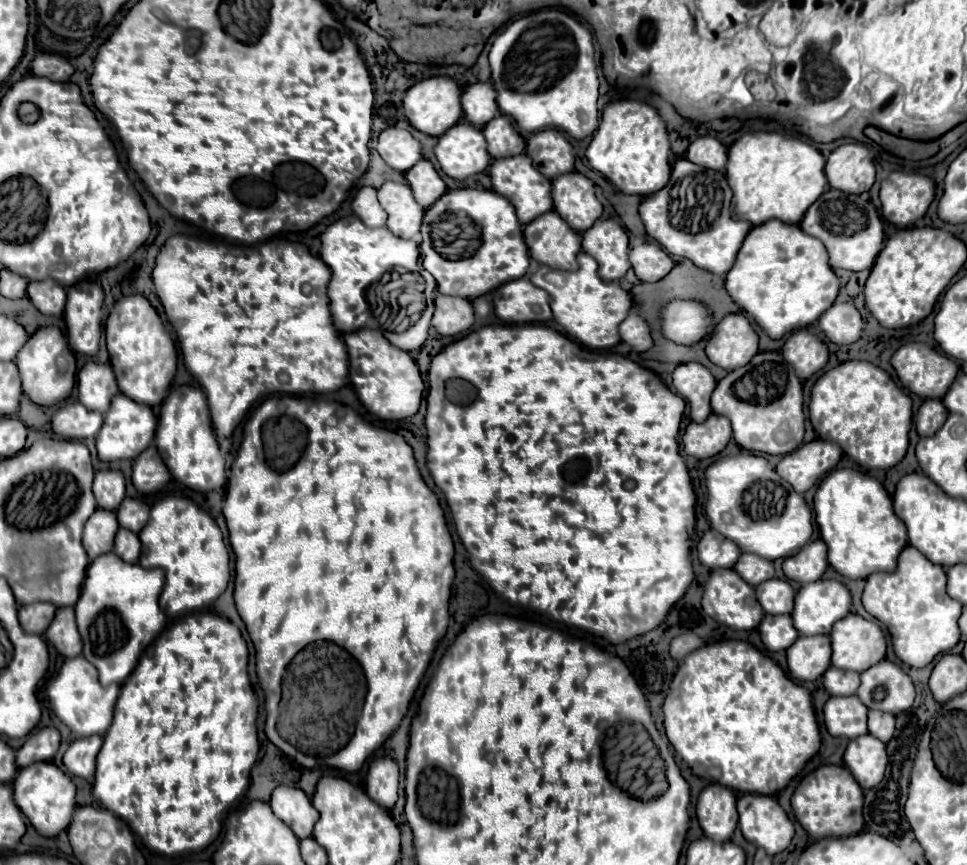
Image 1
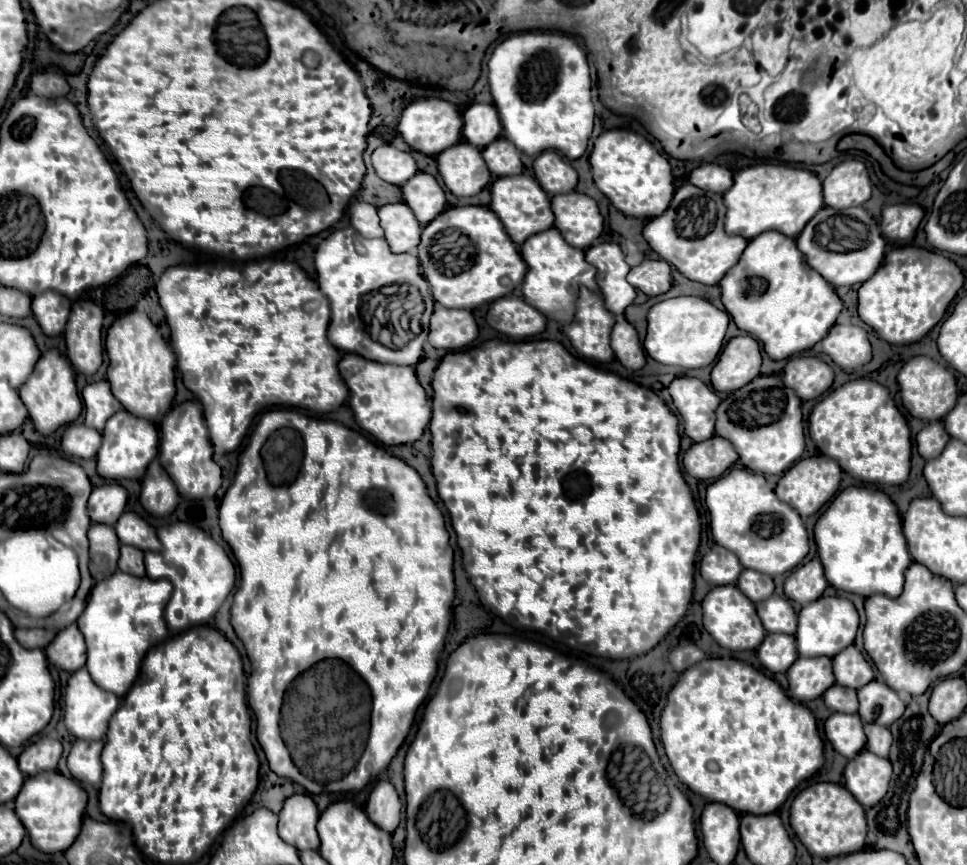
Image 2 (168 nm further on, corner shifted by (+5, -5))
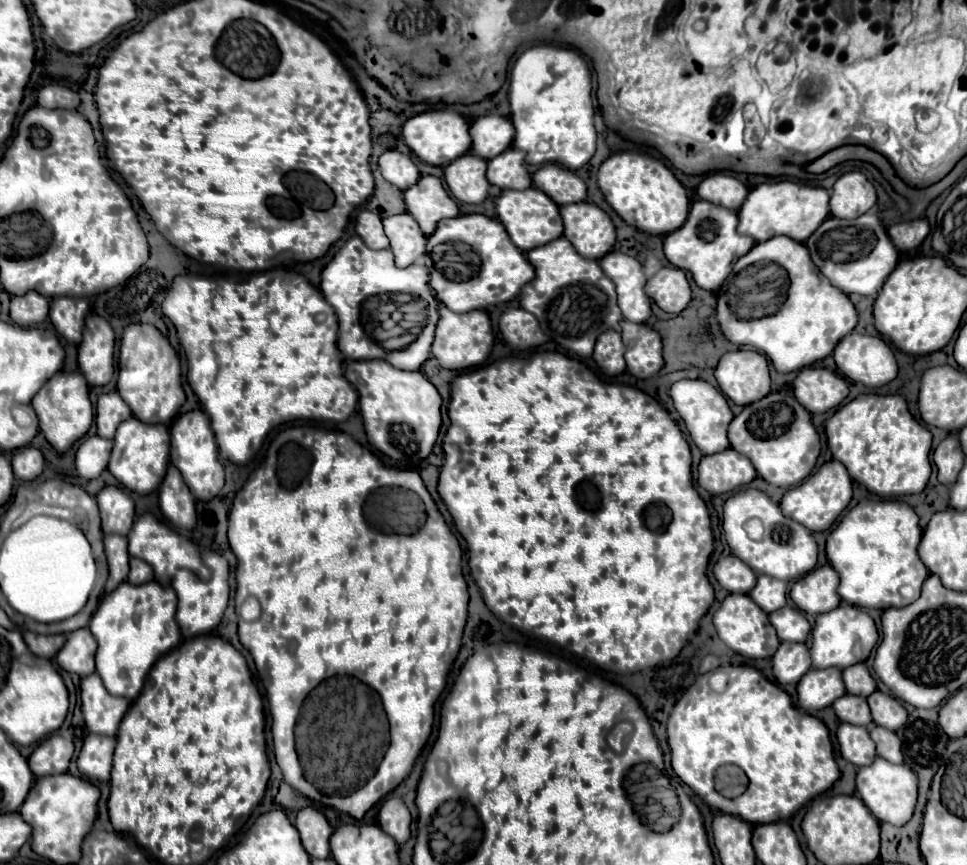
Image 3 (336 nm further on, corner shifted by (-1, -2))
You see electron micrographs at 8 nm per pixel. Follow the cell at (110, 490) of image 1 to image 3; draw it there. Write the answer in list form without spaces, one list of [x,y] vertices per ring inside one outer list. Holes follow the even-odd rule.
[[[103,487],[97,493],[97,505],[101,513],[103,533],[105,535],[119,533],[125,537],[135,517],[135,507],[133,507],[131,497],[119,487]]]

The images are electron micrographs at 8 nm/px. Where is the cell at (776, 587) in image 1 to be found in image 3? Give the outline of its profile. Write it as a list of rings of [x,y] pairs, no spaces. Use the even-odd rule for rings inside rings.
[[[783,607],[775,613],[769,615],[771,625],[777,631],[777,637],[781,641],[791,641],[791,643],[805,643],[811,631],[811,623],[807,621],[807,617],[793,607]]]

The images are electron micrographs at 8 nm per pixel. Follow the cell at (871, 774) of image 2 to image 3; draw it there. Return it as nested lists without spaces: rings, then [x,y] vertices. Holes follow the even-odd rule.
[[[877,757],[869,767],[861,767],[857,771],[857,795],[861,801],[867,805],[867,809],[871,809],[877,821],[891,823],[895,827],[907,825],[907,821],[911,821],[917,807],[917,789],[919,779],[915,777],[913,769],[907,765],[893,765],[883,757]]]

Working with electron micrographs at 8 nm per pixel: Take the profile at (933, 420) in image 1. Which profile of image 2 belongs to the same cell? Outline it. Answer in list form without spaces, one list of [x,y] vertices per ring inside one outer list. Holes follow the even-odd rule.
[[[935,420],[935,422],[929,422],[925,424],[925,428],[917,434],[915,442],[917,442],[917,450],[923,458],[935,458],[941,454],[941,450],[945,448],[949,440],[949,434],[943,426],[941,420]]]

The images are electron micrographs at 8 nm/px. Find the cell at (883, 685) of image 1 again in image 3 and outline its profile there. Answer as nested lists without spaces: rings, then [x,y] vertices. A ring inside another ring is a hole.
[[[875,691],[867,699],[867,703],[869,703],[869,709],[871,709],[875,725],[891,729],[891,731],[897,731],[899,727],[905,725],[907,711],[905,711],[905,707],[895,697],[885,695],[881,691]]]

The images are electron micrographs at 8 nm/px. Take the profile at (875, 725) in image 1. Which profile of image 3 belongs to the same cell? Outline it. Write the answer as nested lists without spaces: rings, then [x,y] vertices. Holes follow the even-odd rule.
[[[873,725],[873,727],[869,729],[869,735],[871,735],[871,739],[873,739],[875,745],[877,745],[877,755],[879,755],[879,757],[883,757],[883,759],[887,759],[887,761],[891,761],[891,763],[897,763],[897,765],[903,763],[901,741],[899,741],[899,737],[897,737],[893,731],[883,729],[883,727],[879,727],[879,725]]]

